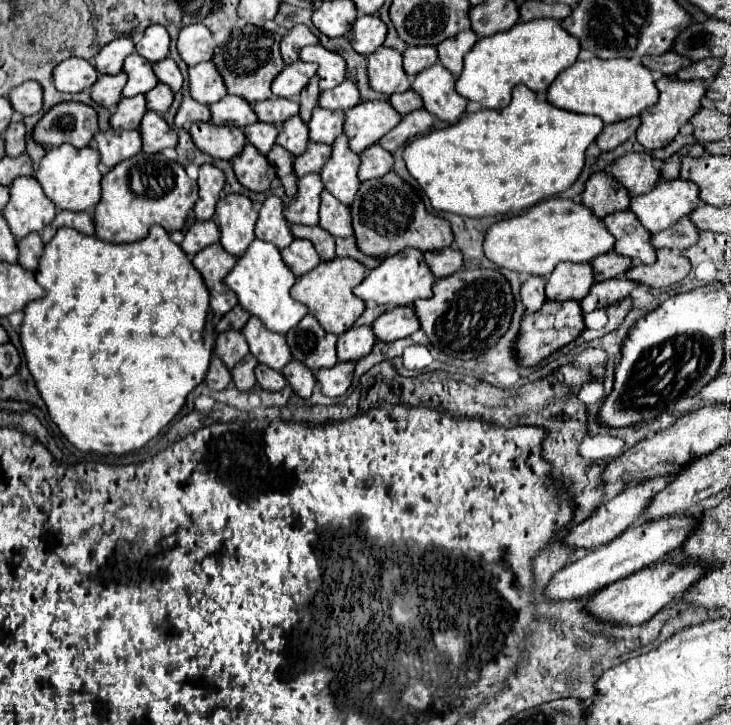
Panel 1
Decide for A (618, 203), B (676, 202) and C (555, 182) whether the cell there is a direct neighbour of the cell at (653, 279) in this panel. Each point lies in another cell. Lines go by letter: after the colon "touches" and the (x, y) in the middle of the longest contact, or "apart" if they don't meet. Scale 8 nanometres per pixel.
A: apart
B: apart
C: apart

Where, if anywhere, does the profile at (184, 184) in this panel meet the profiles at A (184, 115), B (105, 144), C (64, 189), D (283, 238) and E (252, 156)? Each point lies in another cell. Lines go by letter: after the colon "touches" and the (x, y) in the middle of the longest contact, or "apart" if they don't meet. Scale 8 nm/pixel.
A: apart
B: touches (126, 159)
C: touches (100, 195)
D: apart
E: apart

